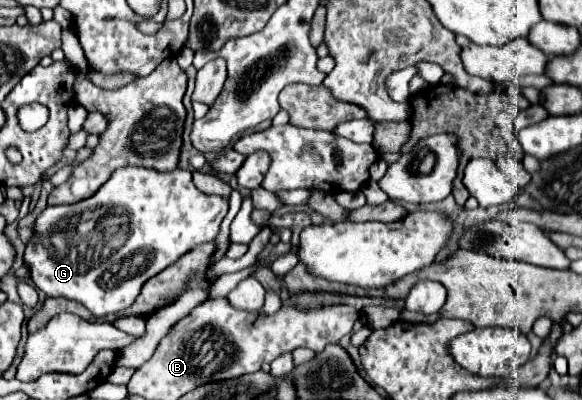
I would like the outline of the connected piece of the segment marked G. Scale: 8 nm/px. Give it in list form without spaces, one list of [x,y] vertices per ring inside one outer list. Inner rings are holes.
[[[136,166],[118,168],[94,196],[70,206],[48,206],[42,210],[34,220],[34,236],[26,244],[24,262],[30,268],[36,288],[46,296],[76,300],[94,316],[116,314],[136,300],[148,278],[168,268],[196,244],[212,242],[226,212],[228,200],[200,192],[192,182],[192,172],[188,170],[176,168],[172,172],[156,172]]]

